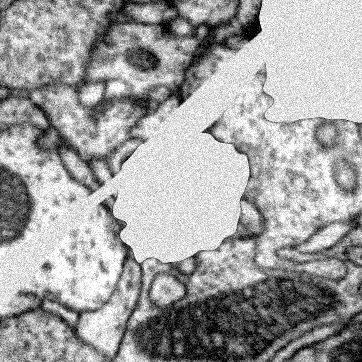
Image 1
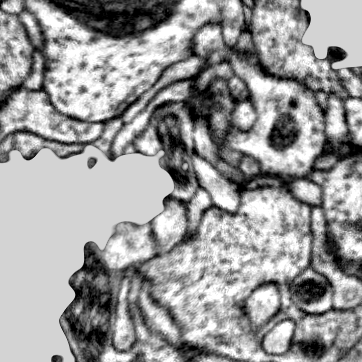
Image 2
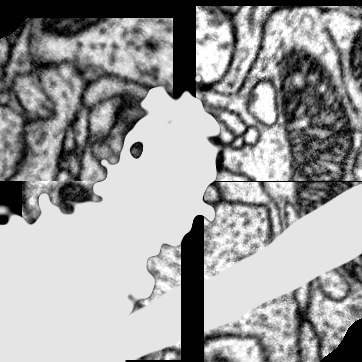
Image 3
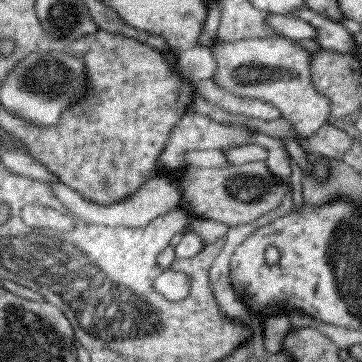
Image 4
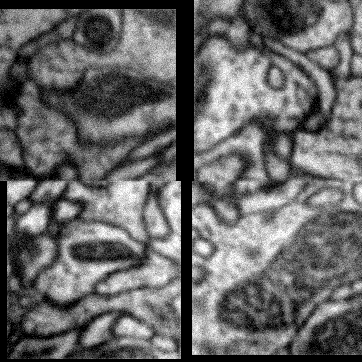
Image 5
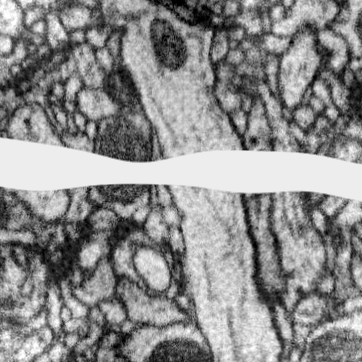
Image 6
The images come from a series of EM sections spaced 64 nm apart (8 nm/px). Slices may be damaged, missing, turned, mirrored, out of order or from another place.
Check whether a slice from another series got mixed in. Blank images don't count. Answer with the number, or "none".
6

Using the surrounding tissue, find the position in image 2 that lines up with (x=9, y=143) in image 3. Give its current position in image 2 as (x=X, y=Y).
(x=275, y=41)

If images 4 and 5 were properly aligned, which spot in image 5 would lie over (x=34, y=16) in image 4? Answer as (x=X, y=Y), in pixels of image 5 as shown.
(x=124, y=38)

